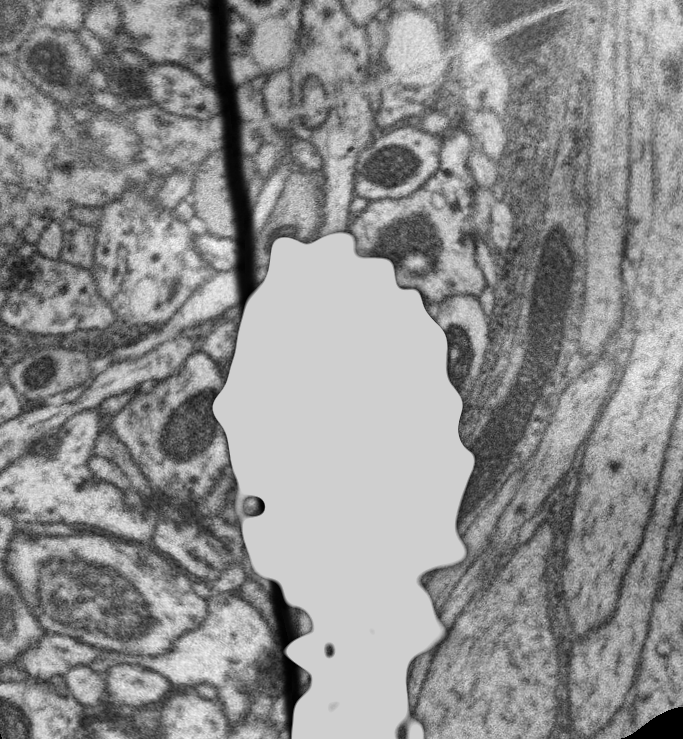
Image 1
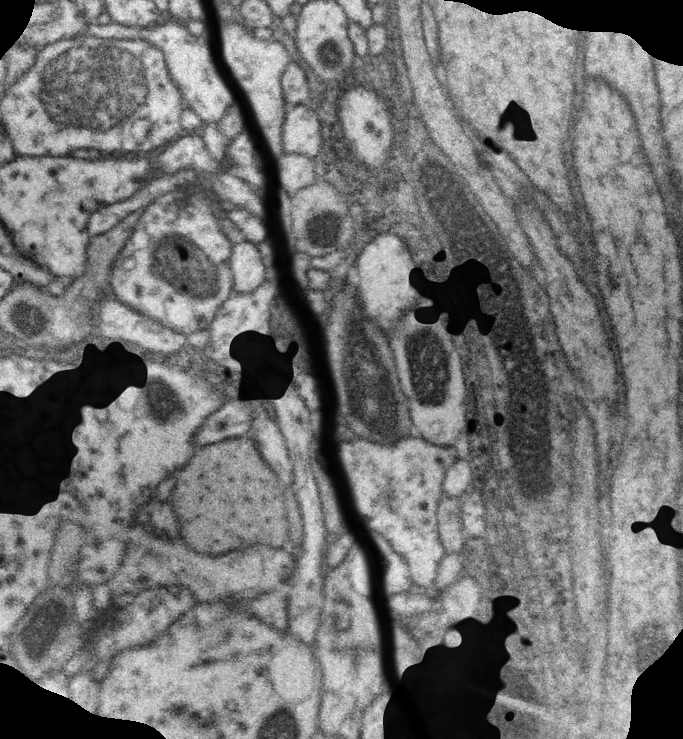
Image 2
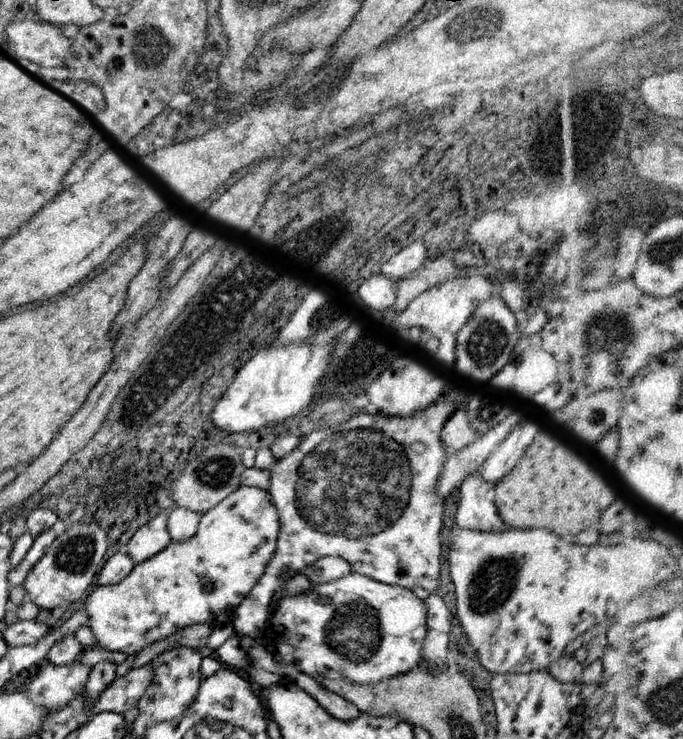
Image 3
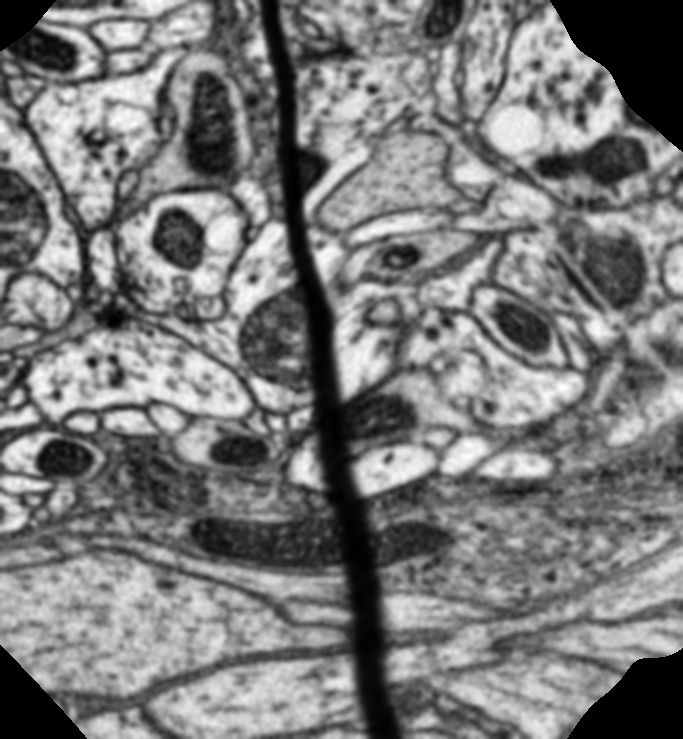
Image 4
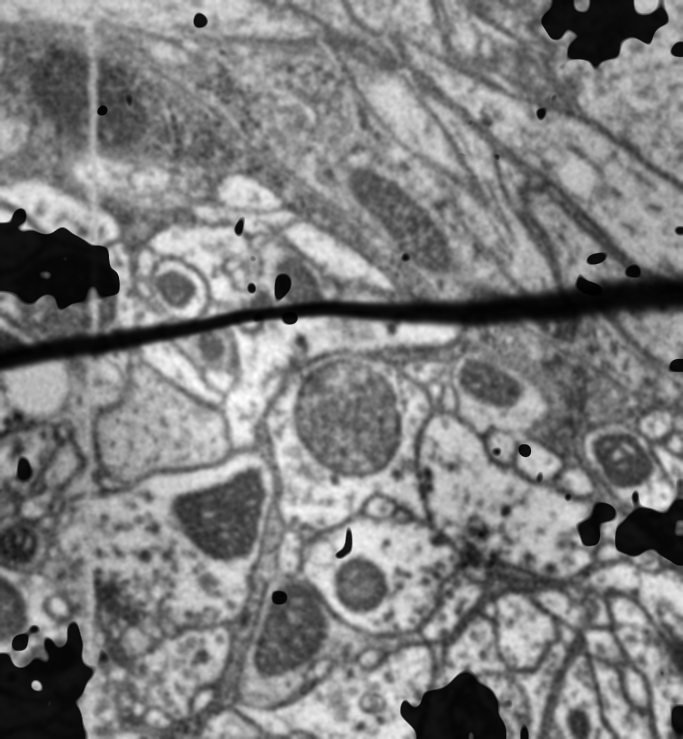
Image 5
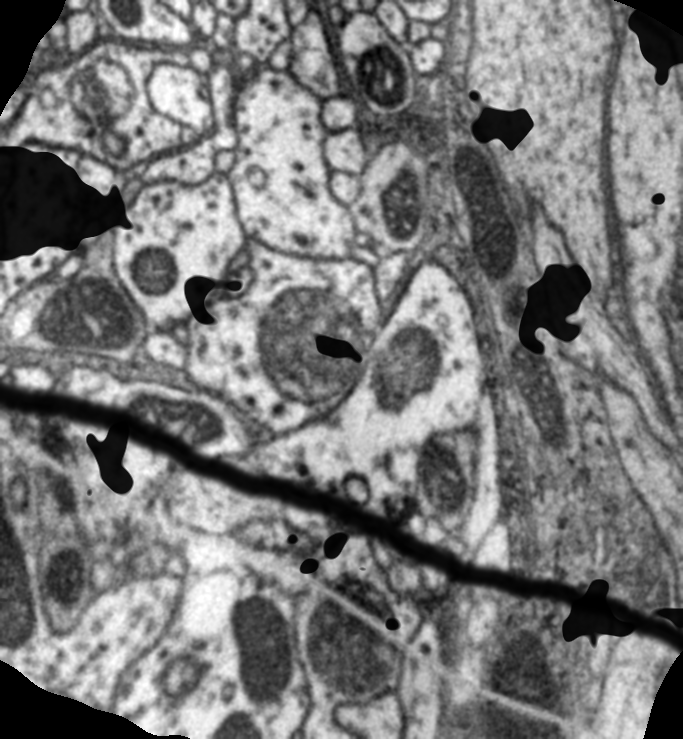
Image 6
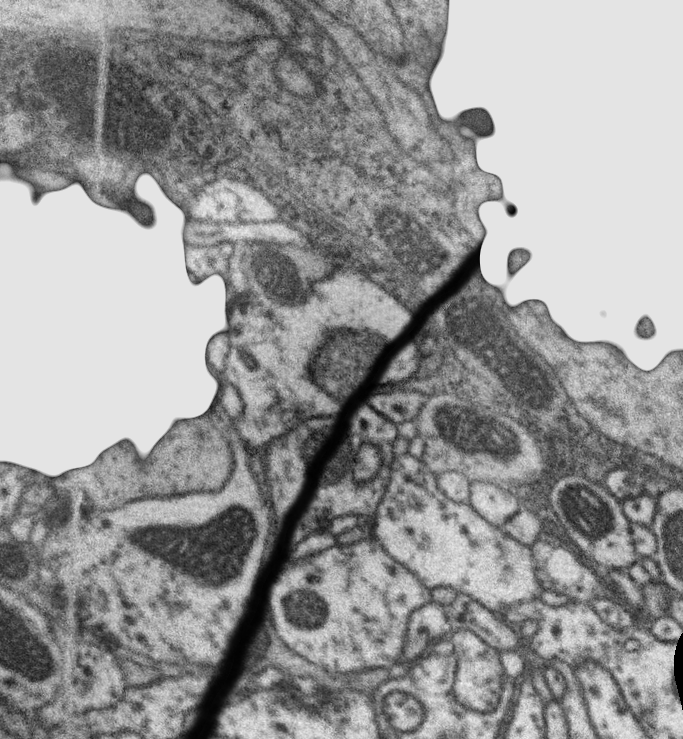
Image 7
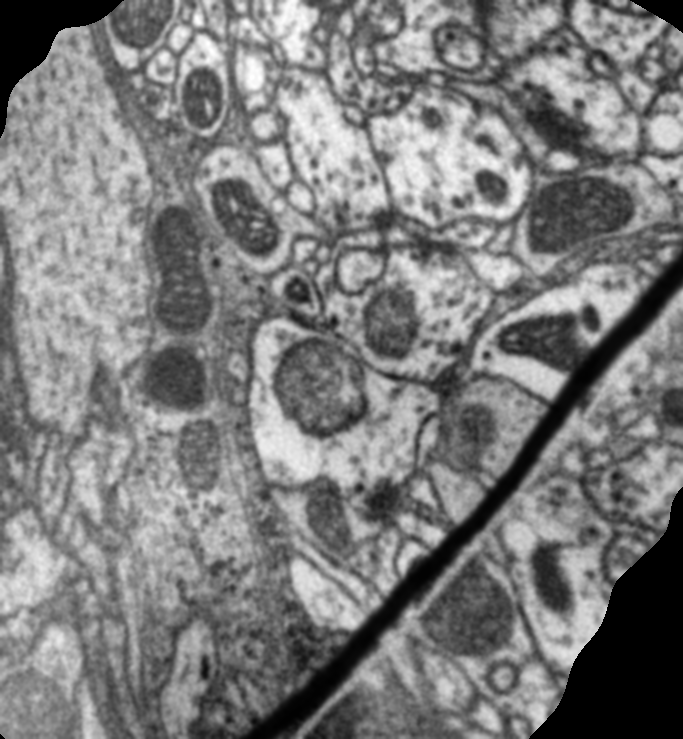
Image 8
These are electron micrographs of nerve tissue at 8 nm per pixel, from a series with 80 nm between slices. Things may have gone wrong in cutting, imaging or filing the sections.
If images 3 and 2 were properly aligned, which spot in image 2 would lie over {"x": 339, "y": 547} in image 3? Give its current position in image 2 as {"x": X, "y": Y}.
{"x": 266, "y": 283}

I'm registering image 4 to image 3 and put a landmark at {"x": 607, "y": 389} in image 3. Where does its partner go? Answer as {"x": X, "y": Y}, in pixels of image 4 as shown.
{"x": 561, "y": 218}

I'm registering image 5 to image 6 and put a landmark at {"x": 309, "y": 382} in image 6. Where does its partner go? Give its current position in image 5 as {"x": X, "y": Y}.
{"x": 319, "y": 407}

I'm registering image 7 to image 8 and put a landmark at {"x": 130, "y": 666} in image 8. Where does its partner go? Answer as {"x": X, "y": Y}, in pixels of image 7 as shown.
{"x": 351, "y": 41}

